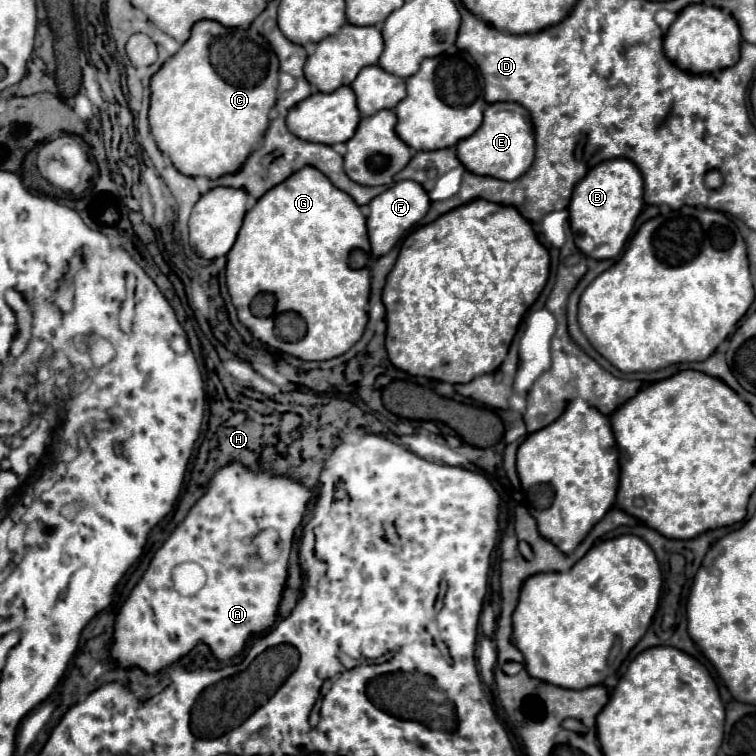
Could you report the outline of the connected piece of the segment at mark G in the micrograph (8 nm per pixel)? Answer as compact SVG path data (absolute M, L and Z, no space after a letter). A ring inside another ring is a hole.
M305 167L293 173L289 179L269 189L243 219L243 227L237 235L233 249L227 253L226 282L237 307L237 317L249 327L253 337L279 349L283 353L295 355L305 361L323 361L347 353L363 335L367 325L367 303L371 291L371 275L367 267L369 261L369 237L365 227L365 215L359 205L315 167ZM261 291L277 295L275 313L299 313L307 323L307 335L297 343L287 343L275 333L275 316L258 318L249 313L249 303Z

